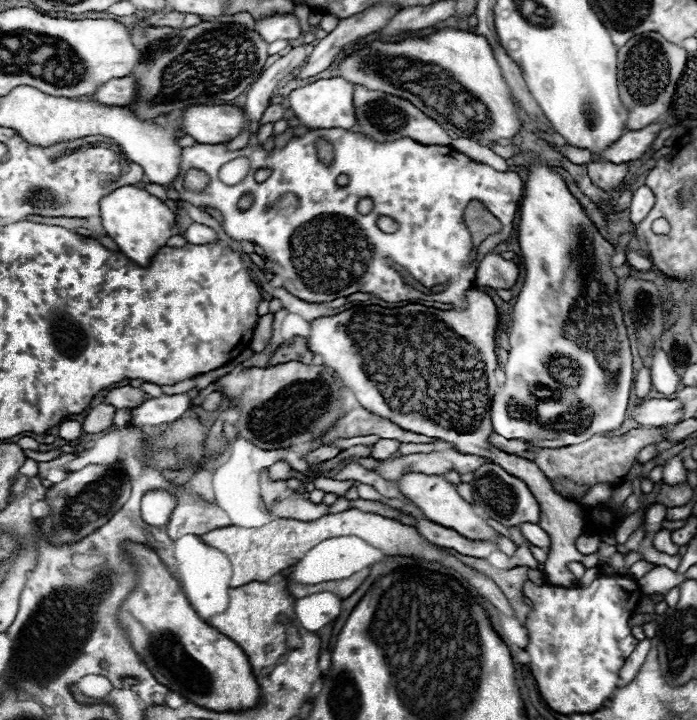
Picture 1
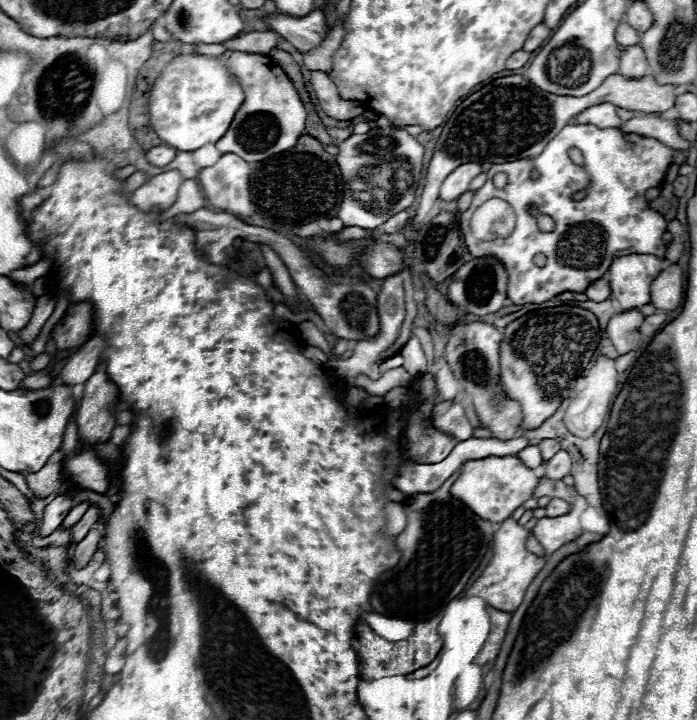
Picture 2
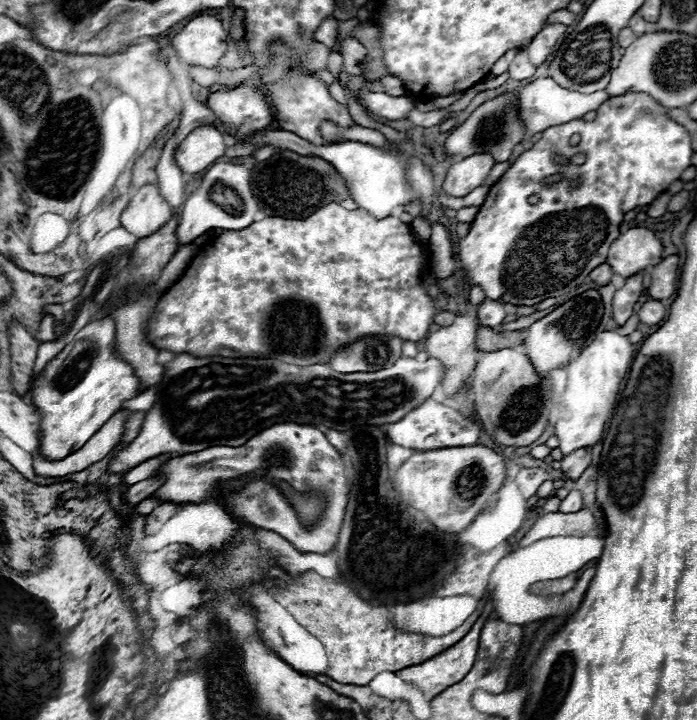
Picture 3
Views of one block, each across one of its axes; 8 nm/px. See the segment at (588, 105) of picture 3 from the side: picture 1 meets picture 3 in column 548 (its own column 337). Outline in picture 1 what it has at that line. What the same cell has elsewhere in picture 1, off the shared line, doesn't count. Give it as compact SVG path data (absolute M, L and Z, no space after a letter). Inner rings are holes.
M326 78L316 80L310 84L304 84L302 88L296 88L290 92L290 108L296 112L298 120L312 128L344 128L350 130L356 124L356 112L352 104L352 92L354 84L342 80L342 78Z

